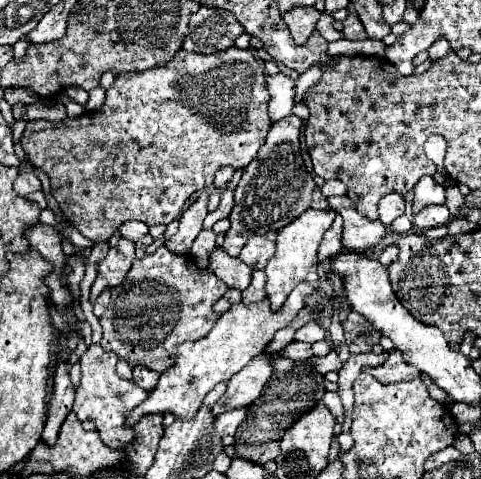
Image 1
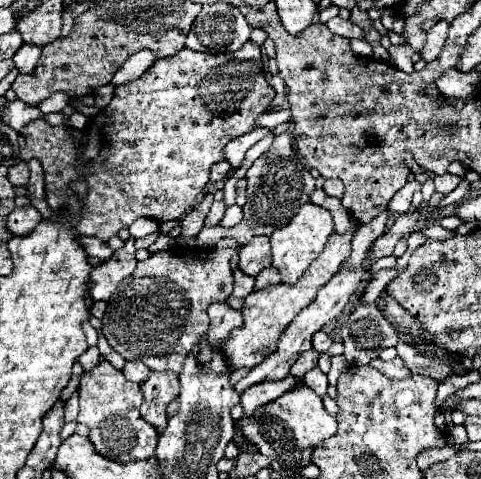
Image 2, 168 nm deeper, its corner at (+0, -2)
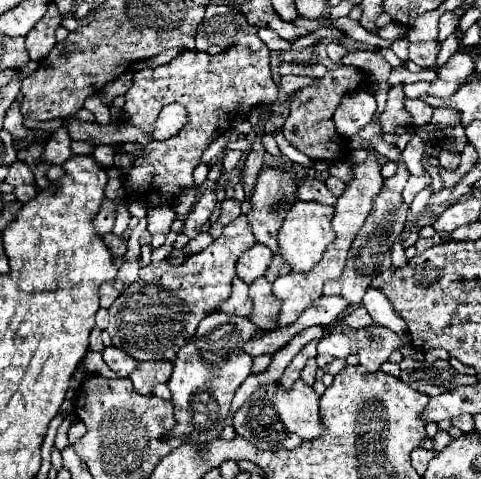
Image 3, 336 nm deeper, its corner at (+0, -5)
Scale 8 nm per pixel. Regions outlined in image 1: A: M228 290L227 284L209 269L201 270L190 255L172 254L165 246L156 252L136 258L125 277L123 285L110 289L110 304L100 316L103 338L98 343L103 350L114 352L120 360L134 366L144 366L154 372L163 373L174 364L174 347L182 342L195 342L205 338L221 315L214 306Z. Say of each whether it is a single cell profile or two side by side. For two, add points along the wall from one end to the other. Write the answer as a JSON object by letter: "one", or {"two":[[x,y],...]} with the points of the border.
{"A":"one"}

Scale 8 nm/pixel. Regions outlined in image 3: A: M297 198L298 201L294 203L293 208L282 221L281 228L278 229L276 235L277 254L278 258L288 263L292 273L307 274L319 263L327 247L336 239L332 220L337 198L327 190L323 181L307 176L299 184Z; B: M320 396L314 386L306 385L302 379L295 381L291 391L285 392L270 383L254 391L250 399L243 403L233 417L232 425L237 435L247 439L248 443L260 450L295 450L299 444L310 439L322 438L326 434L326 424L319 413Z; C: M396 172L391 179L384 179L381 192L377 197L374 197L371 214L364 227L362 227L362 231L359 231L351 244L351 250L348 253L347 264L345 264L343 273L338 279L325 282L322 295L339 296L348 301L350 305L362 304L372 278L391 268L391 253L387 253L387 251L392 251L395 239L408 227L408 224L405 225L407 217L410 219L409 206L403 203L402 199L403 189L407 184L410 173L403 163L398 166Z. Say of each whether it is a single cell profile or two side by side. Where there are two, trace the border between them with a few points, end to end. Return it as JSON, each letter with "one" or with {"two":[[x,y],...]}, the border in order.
{"A":{"two":[[298,200],[320,202],[333,208]]},"B":"one","C":"one"}

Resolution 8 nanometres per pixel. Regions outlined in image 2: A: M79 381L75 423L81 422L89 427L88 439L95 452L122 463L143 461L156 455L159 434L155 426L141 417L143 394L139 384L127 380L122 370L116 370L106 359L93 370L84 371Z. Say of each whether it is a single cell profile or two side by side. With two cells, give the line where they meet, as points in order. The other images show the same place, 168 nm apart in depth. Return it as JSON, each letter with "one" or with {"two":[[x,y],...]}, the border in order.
{"A":"one"}

